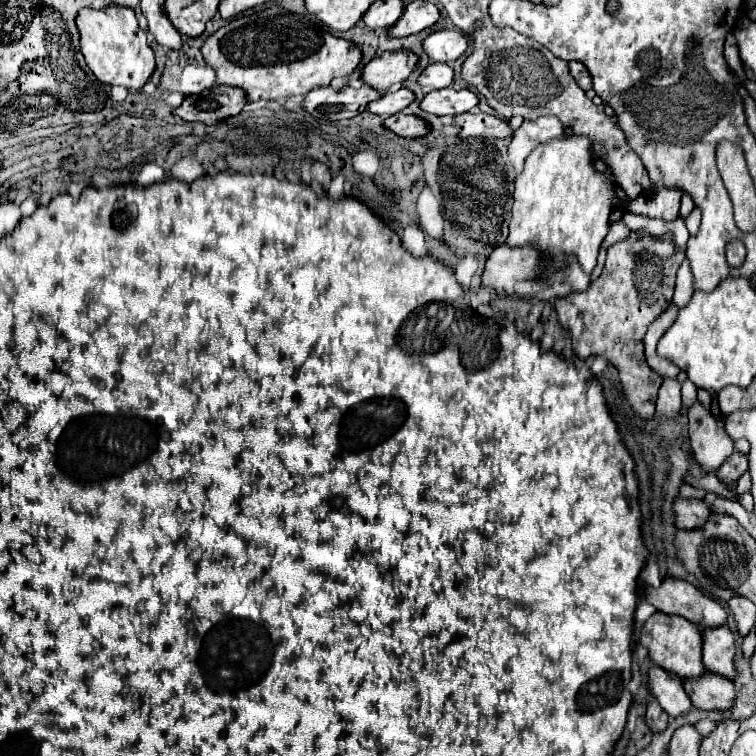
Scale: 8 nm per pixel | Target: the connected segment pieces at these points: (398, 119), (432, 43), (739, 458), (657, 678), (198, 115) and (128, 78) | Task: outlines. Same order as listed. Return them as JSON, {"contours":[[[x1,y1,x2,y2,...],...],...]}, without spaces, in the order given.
{"contours":[[[394,114,386,118,384,122,392,132,404,138,422,138,430,132,430,124,418,116,406,116,406,114]],[[438,30,424,40,424,48,432,62,454,62,468,48,468,38,460,30]],[[734,452,718,470,716,470,716,476,728,484,730,488,736,486,736,480,748,470,748,458,740,452]],[[652,666,650,668,650,690,652,690,652,696,660,702,660,706,670,718,688,714,692,710,692,702,688,694,684,692,682,678,674,676,672,672]],[[214,86,198,96,188,96,174,110,174,116,186,122,216,124,224,118,236,116,248,104,246,92,236,86]],[[108,6,102,10,84,8,76,18,80,30,80,46,82,54,96,74,96,78,104,84,118,84,128,90,140,90,156,70,154,52,146,42,146,34,138,28,138,20,134,10,124,6]]]}

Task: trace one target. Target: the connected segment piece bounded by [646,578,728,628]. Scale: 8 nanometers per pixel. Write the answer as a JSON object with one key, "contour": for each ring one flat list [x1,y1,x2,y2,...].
{"contour":[[666,578,660,588,648,588,646,600,664,614,682,616,700,628,720,628,728,614,720,602,704,596,696,586,684,580]]}

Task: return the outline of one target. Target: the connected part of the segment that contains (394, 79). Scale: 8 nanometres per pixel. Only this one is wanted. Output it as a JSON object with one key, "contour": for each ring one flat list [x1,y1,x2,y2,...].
{"contour":[[406,50,384,52,382,56,370,60,364,66,362,80,380,92,386,92,392,84,404,82,410,76,410,72,416,68,416,64,418,64,418,56,414,52,406,52]]}

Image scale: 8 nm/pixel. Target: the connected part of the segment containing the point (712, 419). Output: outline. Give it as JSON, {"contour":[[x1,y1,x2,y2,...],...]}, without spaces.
{"contour":[[696,402,688,412,688,420,694,458,704,470,714,472,734,452,734,442,724,430,724,416,716,418,708,408]]}

